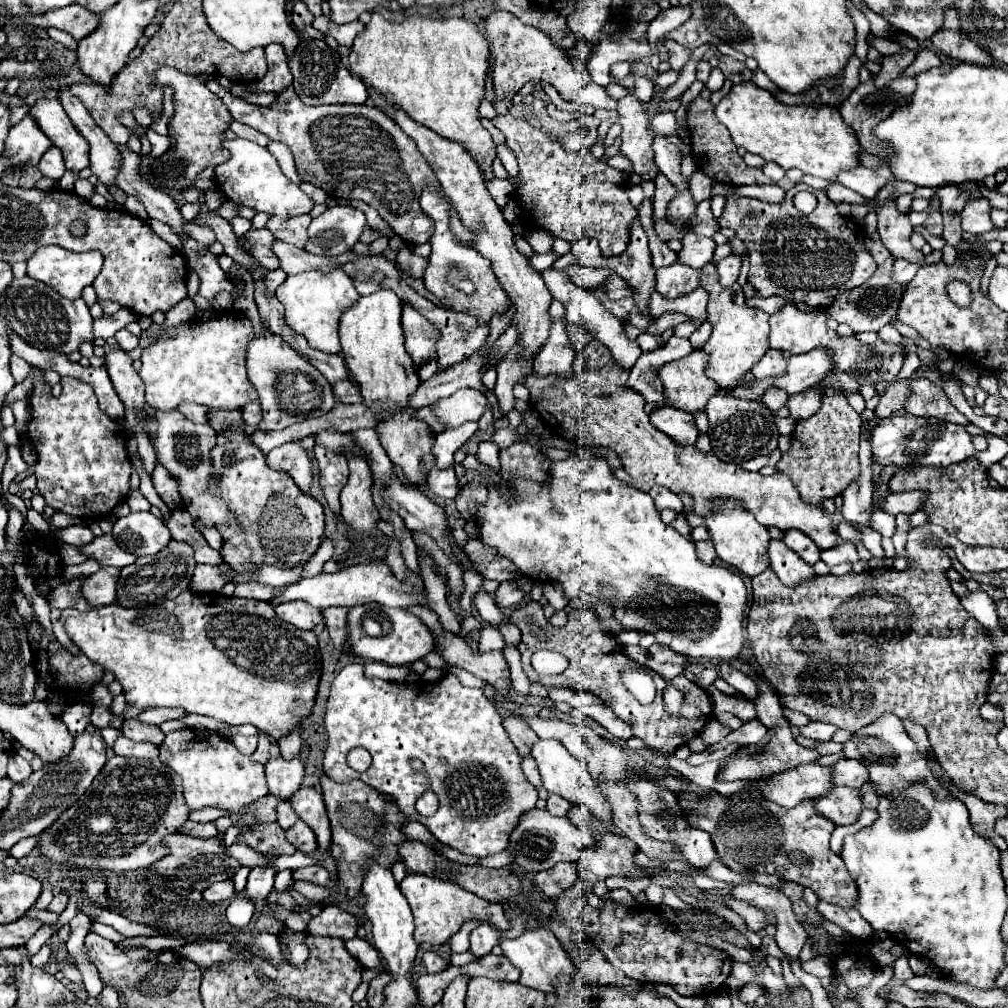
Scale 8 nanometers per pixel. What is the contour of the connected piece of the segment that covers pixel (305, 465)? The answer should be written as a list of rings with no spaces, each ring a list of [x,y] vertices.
[[[290,441],[278,449],[272,449],[266,455],[266,463],[274,469],[286,469],[298,489],[304,495],[310,495],[312,489],[312,461],[306,449],[302,449],[300,441]]]

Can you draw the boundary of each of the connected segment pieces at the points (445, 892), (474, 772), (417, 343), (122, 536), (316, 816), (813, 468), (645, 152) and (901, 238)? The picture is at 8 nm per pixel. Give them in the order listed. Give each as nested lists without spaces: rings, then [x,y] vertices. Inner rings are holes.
[[[408,873],[400,883],[400,891],[404,893],[404,897],[408,899],[408,903],[412,907],[414,925],[416,925],[414,937],[418,939],[418,943],[442,945],[468,919],[480,919],[484,923],[492,923],[498,929],[510,929],[510,923],[508,923],[500,903],[490,903],[490,901],[462,889],[460,885],[456,885],[452,881],[434,879],[434,877],[428,877],[424,873]]]
[[[362,663],[346,665],[330,687],[330,697],[326,703],[324,729],[328,733],[328,745],[324,751],[324,773],[332,775],[336,781],[360,779],[376,791],[388,795],[400,809],[402,815],[420,821],[430,833],[444,845],[474,857],[486,857],[500,853],[508,847],[510,831],[518,823],[518,815],[528,811],[538,801],[536,787],[528,783],[520,769],[520,753],[512,747],[506,731],[502,731],[502,717],[494,703],[484,695],[482,689],[464,687],[456,675],[448,673],[440,681],[412,681],[394,683],[382,679],[368,679],[362,675]],[[354,747],[364,747],[372,755],[372,765],[368,771],[354,771],[346,755]],[[418,757],[424,763],[424,773],[410,767],[410,759]],[[438,757],[444,757],[448,765],[440,765]],[[430,787],[438,795],[438,811],[432,817],[422,817],[416,813],[414,803]]]
[[[404,303],[402,309],[402,329],[406,337],[406,351],[412,357],[416,367],[422,367],[430,361],[438,361],[436,343],[440,341],[440,331],[418,311]]]
[[[130,513],[128,517],[120,517],[116,523],[114,523],[114,529],[112,529],[112,537],[114,541],[124,547],[124,551],[140,557],[140,555],[154,555],[158,553],[162,547],[166,547],[166,543],[170,541],[170,531],[168,527],[164,525],[162,519],[154,517],[152,513]]]
[[[300,787],[288,799],[288,803],[292,805],[294,813],[312,827],[312,831],[316,833],[320,851],[326,851],[330,847],[330,821],[326,815],[322,793],[314,787]]]
[[[826,391],[826,399],[822,401],[822,411],[796,423],[792,433],[790,451],[782,455],[776,463],[780,473],[786,473],[800,497],[818,507],[826,499],[840,495],[850,479],[858,475],[858,431],[860,431],[860,415],[850,407],[846,397],[840,391]]]
[[[626,95],[618,101],[618,115],[622,125],[622,147],[620,153],[624,153],[634,163],[634,173],[642,175],[642,179],[654,181],[658,175],[658,169],[654,167],[654,151],[652,151],[652,139],[650,133],[650,119],[644,113],[640,101],[634,95]]]
[[[890,201],[886,207],[876,209],[878,213],[878,233],[884,247],[894,259],[904,259],[914,265],[924,265],[924,253],[910,245],[912,225],[908,215],[896,211],[896,201]]]

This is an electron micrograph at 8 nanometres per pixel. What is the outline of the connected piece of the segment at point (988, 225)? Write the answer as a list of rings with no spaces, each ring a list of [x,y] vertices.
[[[980,197],[974,201],[968,201],[964,211],[960,213],[962,219],[962,229],[970,231],[970,233],[986,233],[990,229],[994,229],[994,223],[990,219],[990,211],[992,211],[992,203],[988,197]]]

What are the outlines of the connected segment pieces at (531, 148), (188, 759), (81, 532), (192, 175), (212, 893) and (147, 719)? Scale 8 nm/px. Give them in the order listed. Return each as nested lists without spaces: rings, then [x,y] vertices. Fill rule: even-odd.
[[[536,97],[532,103],[512,105],[506,115],[492,119],[492,125],[504,133],[506,147],[512,149],[520,165],[520,183],[516,183],[518,207],[526,215],[532,215],[530,223],[534,229],[544,229],[552,233],[552,237],[564,239],[570,245],[580,239],[598,239],[604,257],[622,255],[630,241],[630,227],[636,219],[636,207],[626,195],[628,183],[622,179],[622,171],[612,169],[606,161],[596,159],[590,153],[590,147],[598,137],[598,119],[592,115],[582,115],[574,119],[572,125],[566,123],[564,131],[570,131],[570,127],[588,127],[588,139],[582,151],[570,153],[564,151],[554,137],[530,127],[524,121],[524,113],[528,111],[534,111],[542,119],[542,123],[546,123],[546,119],[552,119],[546,111],[546,103],[540,97]]]
[[[184,727],[166,733],[166,739],[158,749],[160,761],[182,779],[182,795],[190,811],[198,811],[204,807],[238,811],[244,805],[250,805],[268,795],[264,765],[252,761],[242,753],[234,753],[236,749],[232,747],[232,741],[220,737],[218,733]]]
[[[72,525],[72,527],[62,529],[58,537],[62,543],[78,545],[78,543],[90,543],[90,539],[94,539],[94,533],[84,525]]]
[[[160,67],[152,79],[156,85],[160,85],[164,89],[172,87],[174,113],[168,123],[170,147],[166,153],[152,159],[150,179],[156,185],[160,183],[160,187],[164,187],[164,189],[184,191],[184,189],[192,187],[192,181],[196,181],[198,175],[206,167],[216,167],[216,165],[224,163],[224,159],[228,159],[226,149],[222,147],[222,139],[224,139],[222,133],[228,129],[228,123],[232,121],[232,117],[230,117],[230,111],[226,109],[226,105],[220,101],[220,97],[210,93],[208,87],[198,77],[186,75],[172,67]]]
[[[220,881],[220,883],[214,883],[212,887],[208,887],[204,893],[204,899],[208,903],[216,903],[216,901],[226,901],[230,897],[234,897],[234,885],[230,881]]]
[[[146,709],[142,711],[136,719],[142,723],[150,723],[150,725],[160,725],[168,719],[178,719],[186,715],[186,711],[178,711],[178,709]]]

